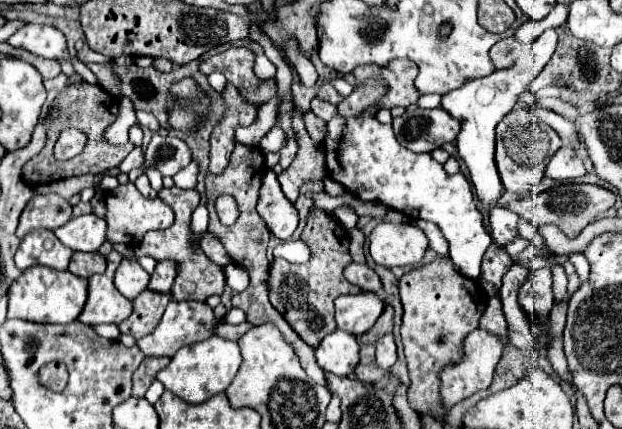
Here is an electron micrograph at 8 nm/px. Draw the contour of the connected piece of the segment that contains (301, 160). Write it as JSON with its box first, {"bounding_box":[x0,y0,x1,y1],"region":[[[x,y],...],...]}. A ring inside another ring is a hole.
{"bounding_box":[279,111,327,203],"region":[[[293,111],[293,129],[297,131],[297,143],[299,153],[289,169],[285,169],[279,175],[281,189],[285,197],[293,203],[299,197],[299,187],[309,179],[325,179],[327,167],[325,167],[325,151],[323,145],[317,145],[311,141],[311,137],[305,131],[303,117]]]}

